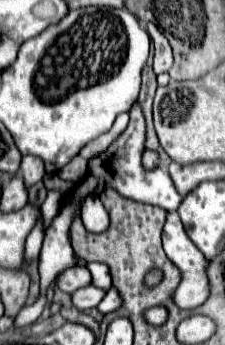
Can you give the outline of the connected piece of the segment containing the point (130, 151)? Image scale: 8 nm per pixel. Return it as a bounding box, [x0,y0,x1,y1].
[89,104,183,212]

